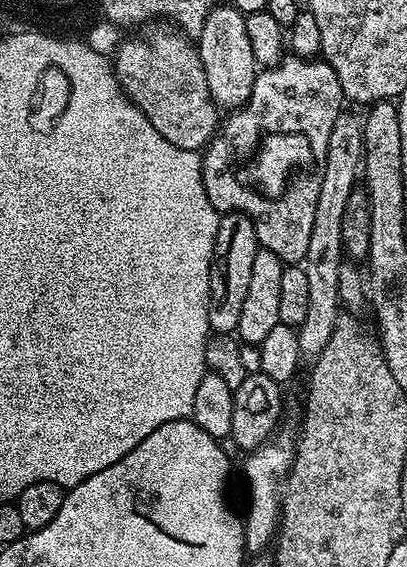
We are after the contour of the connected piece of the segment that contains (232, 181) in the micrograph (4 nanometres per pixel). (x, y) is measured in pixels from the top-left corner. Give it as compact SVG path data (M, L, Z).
M285 56L276 66L261 69L254 80L248 102L223 119L222 132L217 133L202 154L202 180L206 196L216 213L244 214L254 224L257 243L274 252L285 264L303 263L310 244L310 228L314 228L314 208L318 204L320 176L318 170L292 170L284 174L278 192L260 194L246 186L239 172L228 171L228 146L250 148L250 140L258 130L274 134L304 136L314 148L323 148L330 140L330 128L342 112L346 99L336 79L334 68L316 58Z

